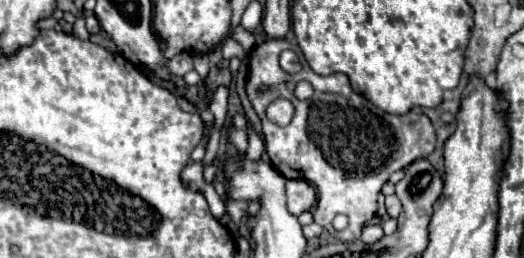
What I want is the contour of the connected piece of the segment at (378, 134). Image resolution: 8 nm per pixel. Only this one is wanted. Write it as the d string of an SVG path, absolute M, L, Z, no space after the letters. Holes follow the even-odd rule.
M268 39L254 47L248 61L246 93L254 111L262 119L266 153L274 169L278 169L286 179L308 179L316 185L318 205L312 213L314 221L340 241L356 241L362 227L376 215L378 195L388 177L416 159L428 157L436 145L434 127L422 111L412 109L406 115L390 115L380 111L366 97L352 91L344 73L334 73L328 77L316 75L306 63L300 47L286 39ZM284 49L292 49L300 57L302 71L296 75L288 75L278 63ZM300 81L312 83L312 99L298 101L294 97L294 87ZM260 85L270 85L270 91L260 93ZM274 97L286 97L296 107L296 115L288 127L278 127L266 117L266 107L274 101ZM338 213L348 217L348 227L344 231L336 231L332 227L332 219Z

